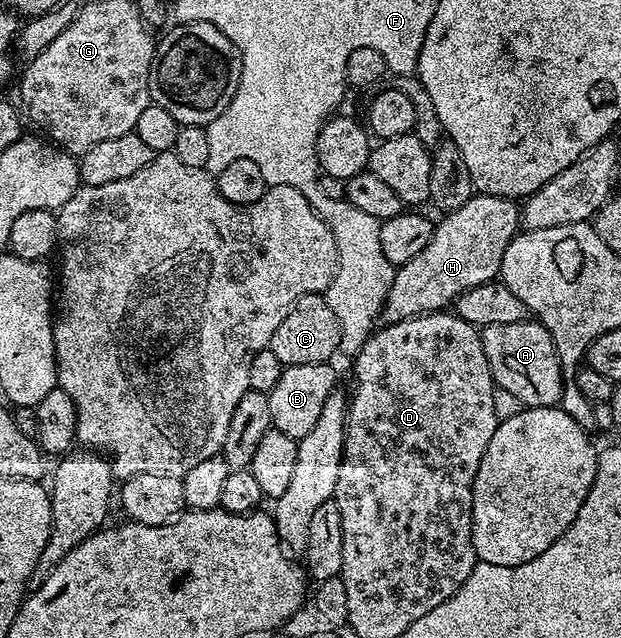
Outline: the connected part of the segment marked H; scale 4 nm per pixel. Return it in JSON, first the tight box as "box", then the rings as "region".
{"box":[382,195,521,322],"region":[[[473,195],[466,203],[462,203],[462,207],[453,213],[444,213],[441,218],[441,221],[435,222],[430,243],[426,243],[426,247],[422,247],[414,259],[397,268],[384,304],[382,317],[385,322],[405,321],[407,317],[447,310],[456,297],[470,291],[470,287],[497,280],[502,267],[502,255],[506,255],[506,247],[521,228],[520,205],[511,197]]]}

